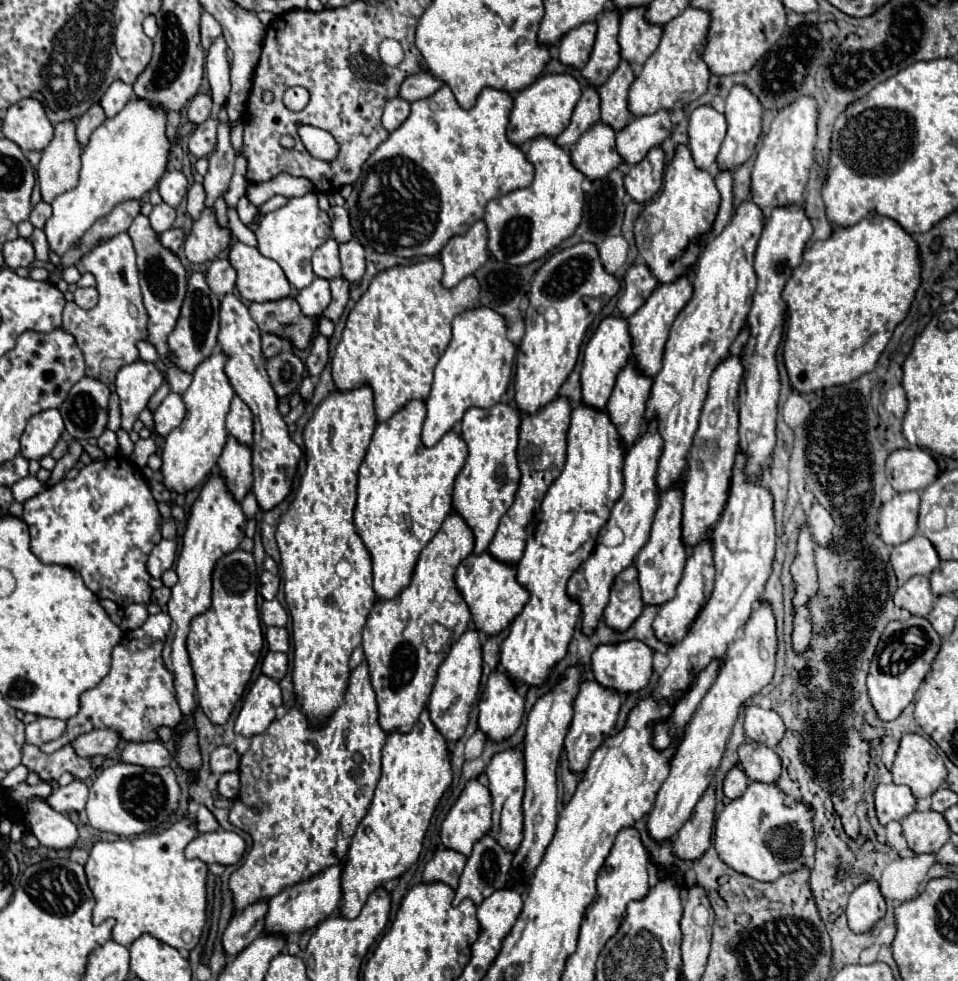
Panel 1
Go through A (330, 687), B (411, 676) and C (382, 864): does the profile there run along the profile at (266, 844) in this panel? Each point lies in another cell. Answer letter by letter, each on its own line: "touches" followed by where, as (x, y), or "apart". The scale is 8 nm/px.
A: touches (332, 712)
B: touches (376, 697)
C: touches (371, 799)

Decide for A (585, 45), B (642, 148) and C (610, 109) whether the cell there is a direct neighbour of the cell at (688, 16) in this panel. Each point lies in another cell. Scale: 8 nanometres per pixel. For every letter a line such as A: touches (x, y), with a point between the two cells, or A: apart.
A: apart
B: touches (652, 113)
C: touches (628, 94)

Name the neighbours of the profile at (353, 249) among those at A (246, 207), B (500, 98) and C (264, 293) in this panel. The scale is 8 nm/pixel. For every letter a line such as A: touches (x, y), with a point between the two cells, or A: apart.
A: apart
B: touches (359, 242)
C: apart

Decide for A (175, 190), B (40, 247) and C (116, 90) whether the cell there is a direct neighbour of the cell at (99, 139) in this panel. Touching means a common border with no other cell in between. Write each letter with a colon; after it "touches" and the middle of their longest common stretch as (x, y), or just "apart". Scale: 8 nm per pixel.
A: touches (160, 178)
B: touches (46, 238)
C: touches (121, 109)

